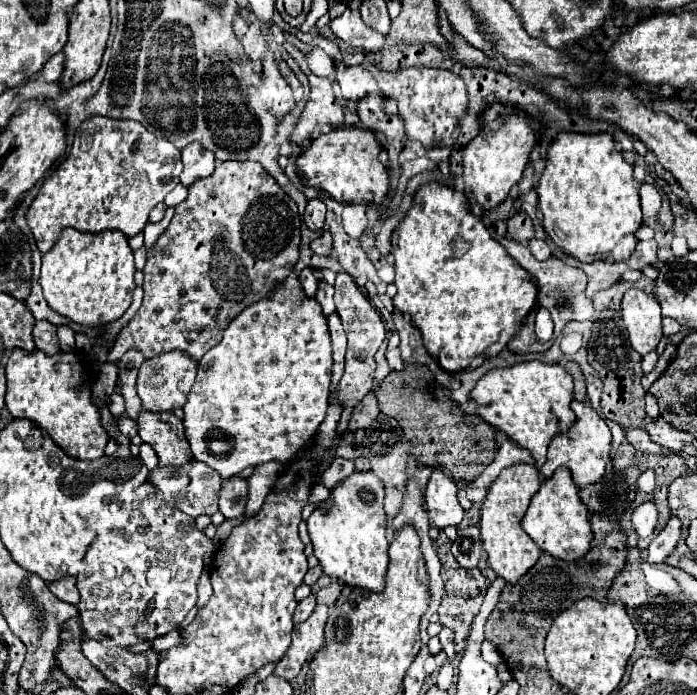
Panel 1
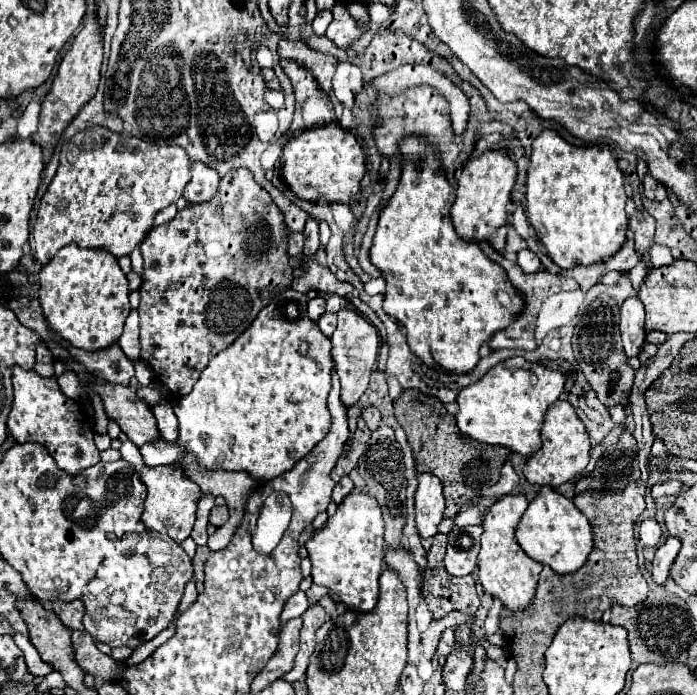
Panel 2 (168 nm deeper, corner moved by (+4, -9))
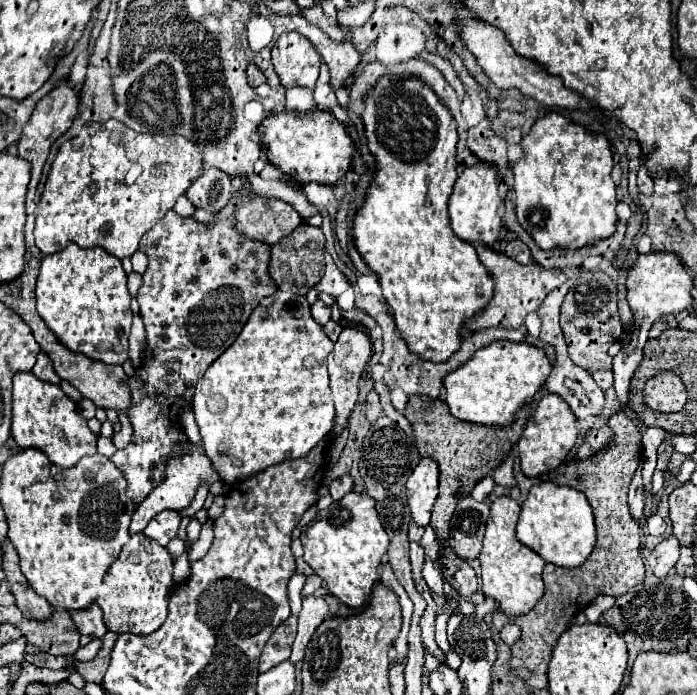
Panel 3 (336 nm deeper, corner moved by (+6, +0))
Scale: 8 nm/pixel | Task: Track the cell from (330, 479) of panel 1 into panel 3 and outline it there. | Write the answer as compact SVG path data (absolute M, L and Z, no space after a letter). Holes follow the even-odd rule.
M344 474L344 476L336 478L336 480L332 480L332 484L330 484L330 496L334 500L344 498L344 494L348 494L350 490L352 490L352 476L350 474Z

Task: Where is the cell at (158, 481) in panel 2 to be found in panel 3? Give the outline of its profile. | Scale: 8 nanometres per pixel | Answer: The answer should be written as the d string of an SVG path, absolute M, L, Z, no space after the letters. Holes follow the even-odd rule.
M162 510L150 520L144 534L152 536L154 540L160 540L160 544L166 546L172 538L178 536L180 524L182 524L182 514L178 510Z

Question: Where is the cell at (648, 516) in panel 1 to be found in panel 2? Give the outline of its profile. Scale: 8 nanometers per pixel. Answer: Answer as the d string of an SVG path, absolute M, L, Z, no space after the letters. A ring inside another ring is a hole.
M644 519L640 525L640 543L648 547L656 547L660 543L662 529L656 519Z

